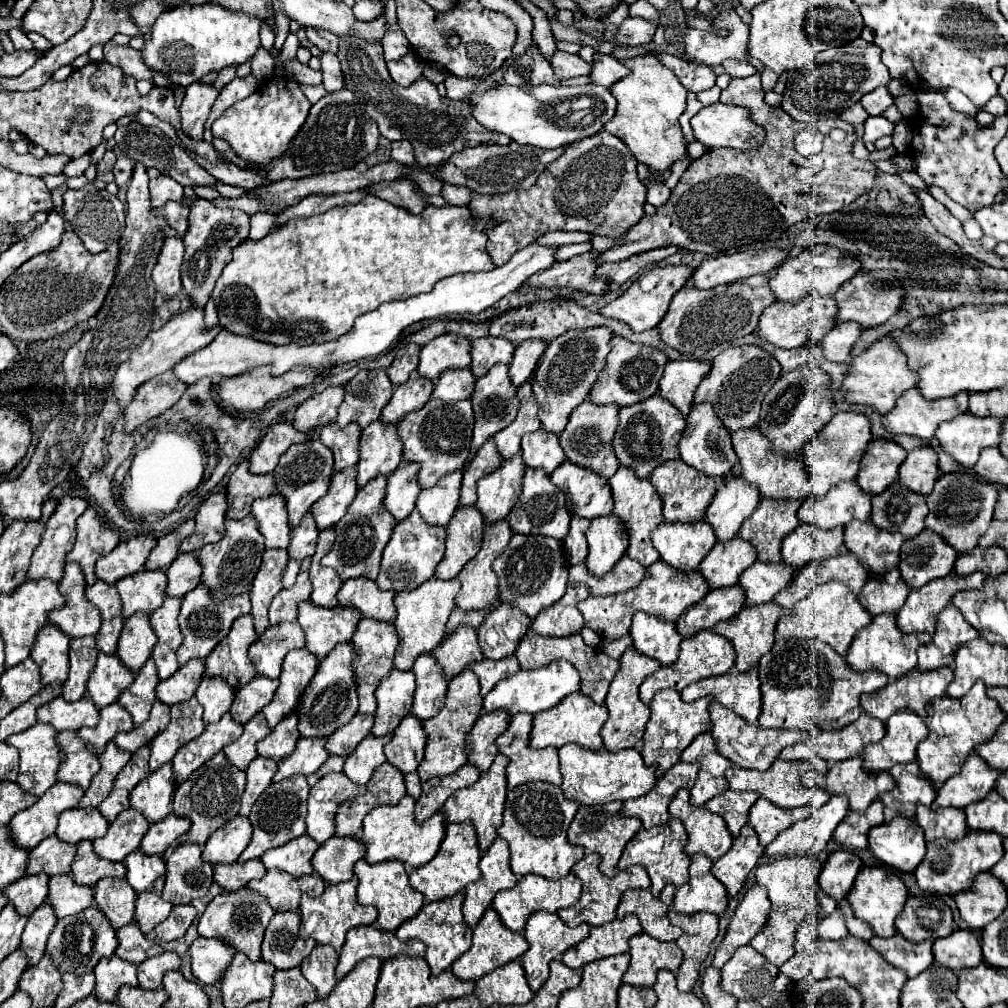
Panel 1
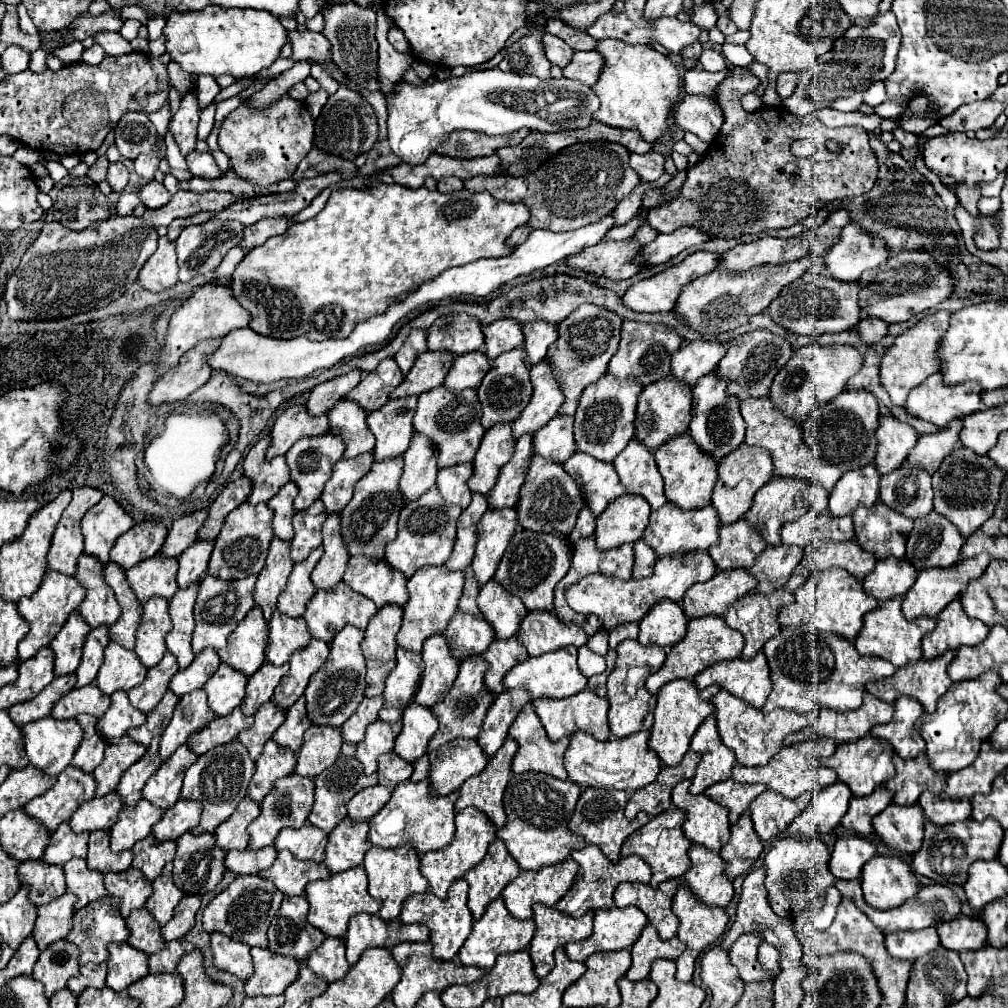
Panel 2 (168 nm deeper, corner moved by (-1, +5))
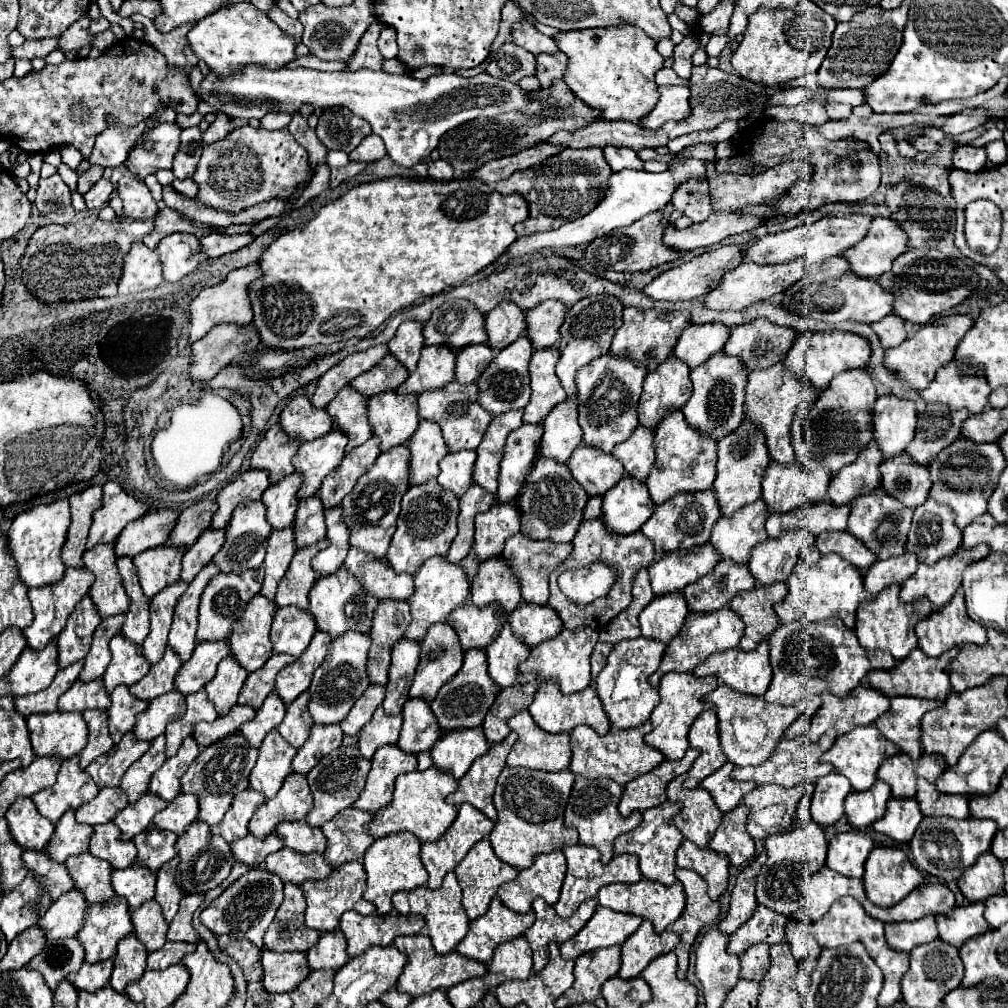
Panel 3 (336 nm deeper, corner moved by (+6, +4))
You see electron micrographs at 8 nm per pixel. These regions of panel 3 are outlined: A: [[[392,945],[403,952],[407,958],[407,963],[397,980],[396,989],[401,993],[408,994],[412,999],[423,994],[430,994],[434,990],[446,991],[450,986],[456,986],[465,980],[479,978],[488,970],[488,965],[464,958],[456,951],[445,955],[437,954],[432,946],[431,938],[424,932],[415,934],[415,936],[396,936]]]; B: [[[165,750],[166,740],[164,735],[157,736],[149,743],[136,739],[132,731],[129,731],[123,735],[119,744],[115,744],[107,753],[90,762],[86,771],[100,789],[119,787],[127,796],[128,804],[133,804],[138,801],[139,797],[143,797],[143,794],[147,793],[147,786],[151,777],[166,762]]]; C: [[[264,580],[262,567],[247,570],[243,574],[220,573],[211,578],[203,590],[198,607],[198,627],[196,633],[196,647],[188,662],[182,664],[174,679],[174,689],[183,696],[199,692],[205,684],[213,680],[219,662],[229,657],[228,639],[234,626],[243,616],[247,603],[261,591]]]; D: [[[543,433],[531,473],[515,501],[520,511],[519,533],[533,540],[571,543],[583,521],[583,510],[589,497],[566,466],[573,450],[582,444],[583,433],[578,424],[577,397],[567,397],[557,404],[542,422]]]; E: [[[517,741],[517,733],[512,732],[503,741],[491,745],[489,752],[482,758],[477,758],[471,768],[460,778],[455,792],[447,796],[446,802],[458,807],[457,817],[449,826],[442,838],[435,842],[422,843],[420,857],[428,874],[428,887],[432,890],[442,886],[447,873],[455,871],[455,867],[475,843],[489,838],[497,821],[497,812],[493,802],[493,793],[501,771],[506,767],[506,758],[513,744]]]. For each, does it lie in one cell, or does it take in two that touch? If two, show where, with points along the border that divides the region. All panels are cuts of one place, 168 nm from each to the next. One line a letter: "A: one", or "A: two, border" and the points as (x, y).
A: one
B: two, border (150, 742), (146, 751), (124, 772), (119, 786)
C: two, border (227, 640), (200, 641), (196, 644)
D: two, border (538, 455), (550, 457), (554, 461), (565, 464)
E: two, border (458, 807), (462, 803), (470, 803), (494, 822)

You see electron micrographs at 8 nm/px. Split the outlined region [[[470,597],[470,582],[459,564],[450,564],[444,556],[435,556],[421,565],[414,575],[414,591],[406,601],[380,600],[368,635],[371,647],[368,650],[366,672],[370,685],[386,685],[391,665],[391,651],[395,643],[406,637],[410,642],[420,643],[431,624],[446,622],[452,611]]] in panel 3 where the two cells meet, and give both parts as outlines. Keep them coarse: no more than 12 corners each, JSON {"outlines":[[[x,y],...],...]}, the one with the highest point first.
{"outlines":[[[444,556],[426,560],[406,600],[404,632],[420,643],[469,597],[470,582]],[[380,600],[368,635],[370,685],[386,685],[411,622],[407,601]]]}

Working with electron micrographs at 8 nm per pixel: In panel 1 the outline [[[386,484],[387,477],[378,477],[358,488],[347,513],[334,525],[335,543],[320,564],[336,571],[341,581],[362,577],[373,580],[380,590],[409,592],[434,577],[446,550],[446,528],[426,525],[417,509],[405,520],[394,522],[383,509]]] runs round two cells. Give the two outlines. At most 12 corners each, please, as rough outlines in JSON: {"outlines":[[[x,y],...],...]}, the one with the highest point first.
{"outlines":[[[387,477],[358,488],[322,567],[378,578],[396,522]],[[417,509],[382,552],[380,590],[409,592],[434,577],[446,528]]]}

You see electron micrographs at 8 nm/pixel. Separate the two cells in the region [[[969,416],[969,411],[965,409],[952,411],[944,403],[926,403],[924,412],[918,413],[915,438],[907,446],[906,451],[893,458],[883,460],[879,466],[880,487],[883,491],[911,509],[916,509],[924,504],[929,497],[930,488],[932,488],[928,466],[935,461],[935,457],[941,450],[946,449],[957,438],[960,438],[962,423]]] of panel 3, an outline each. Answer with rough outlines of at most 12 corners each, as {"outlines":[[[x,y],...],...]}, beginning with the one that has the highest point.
{"outlines":[[[926,403],[906,454],[930,466],[960,438],[965,409]],[[903,451],[883,460],[880,487],[916,509],[932,488],[929,469]]]}

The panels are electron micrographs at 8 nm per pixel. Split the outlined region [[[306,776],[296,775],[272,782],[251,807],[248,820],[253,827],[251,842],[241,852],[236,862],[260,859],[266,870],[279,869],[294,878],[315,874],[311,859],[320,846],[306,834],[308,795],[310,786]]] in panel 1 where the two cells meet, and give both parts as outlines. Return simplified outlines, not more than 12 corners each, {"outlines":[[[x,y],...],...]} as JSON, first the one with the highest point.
{"outlines":[[[306,776],[272,782],[251,807],[251,842],[260,859],[306,834]],[[308,834],[260,856],[266,870],[294,878],[315,874],[320,846]]]}

